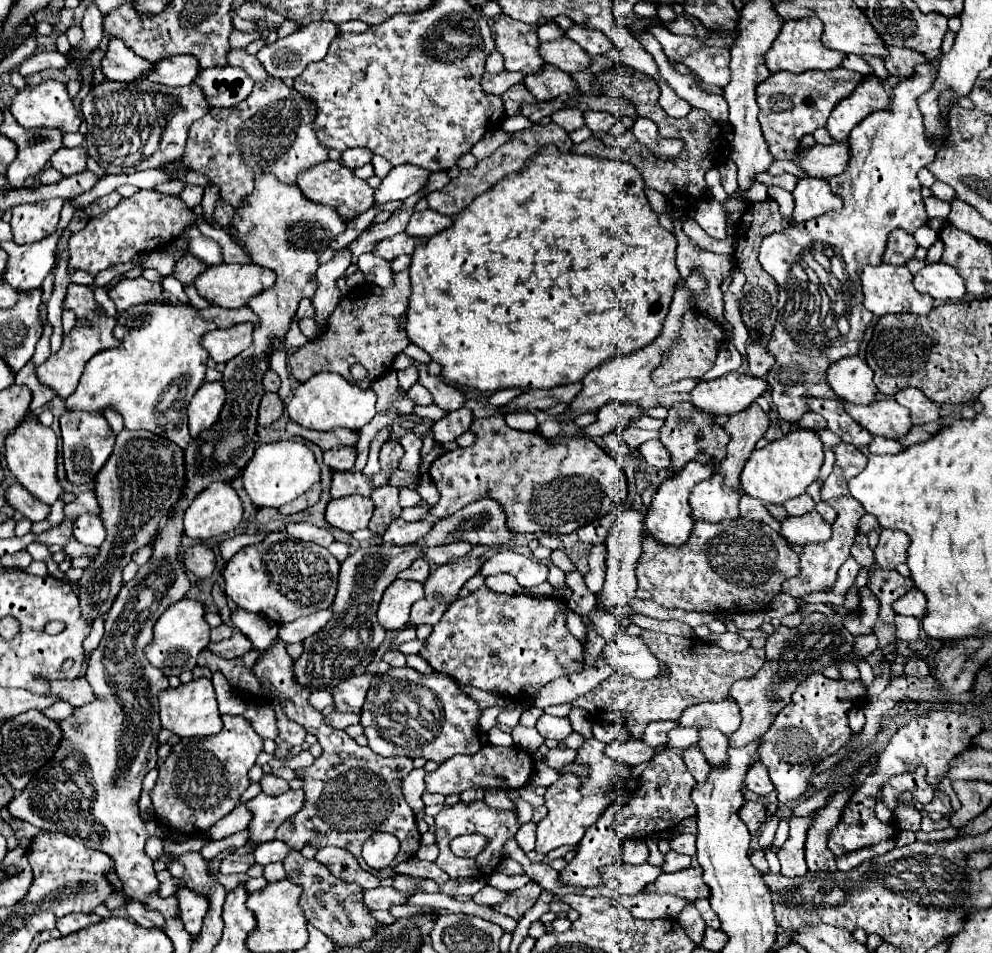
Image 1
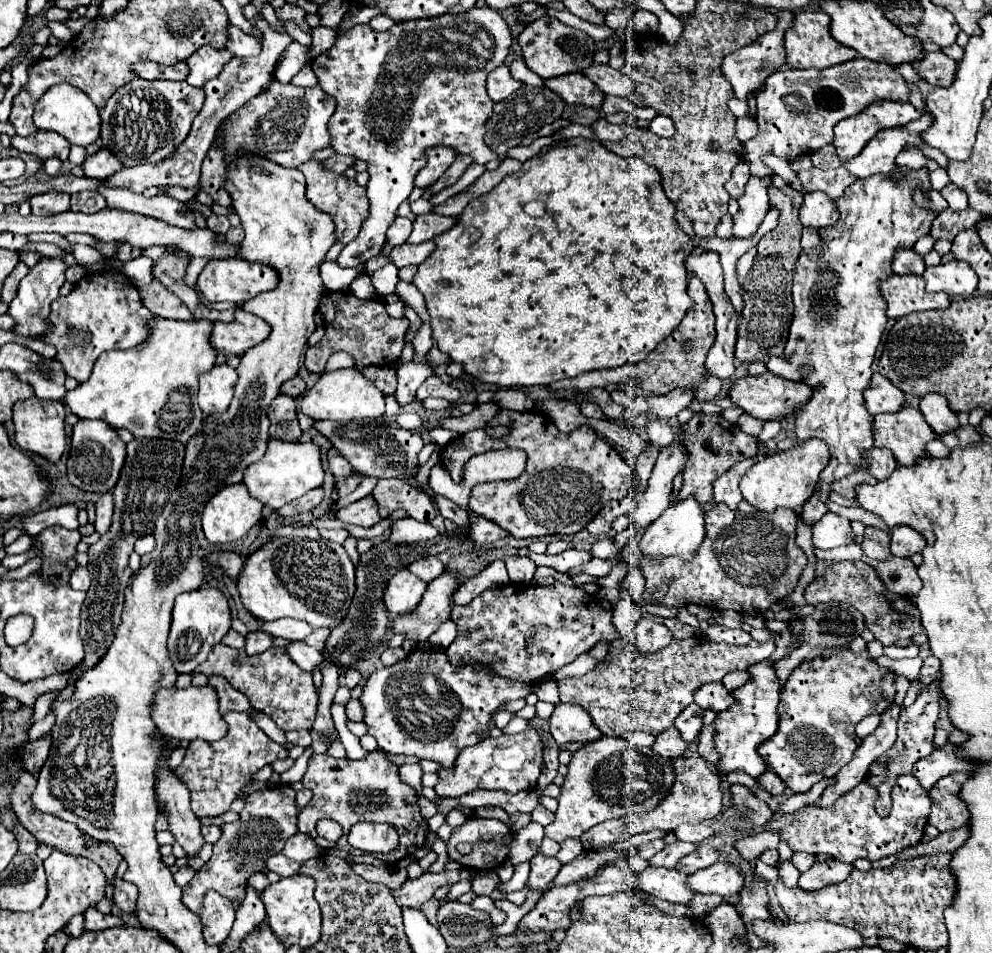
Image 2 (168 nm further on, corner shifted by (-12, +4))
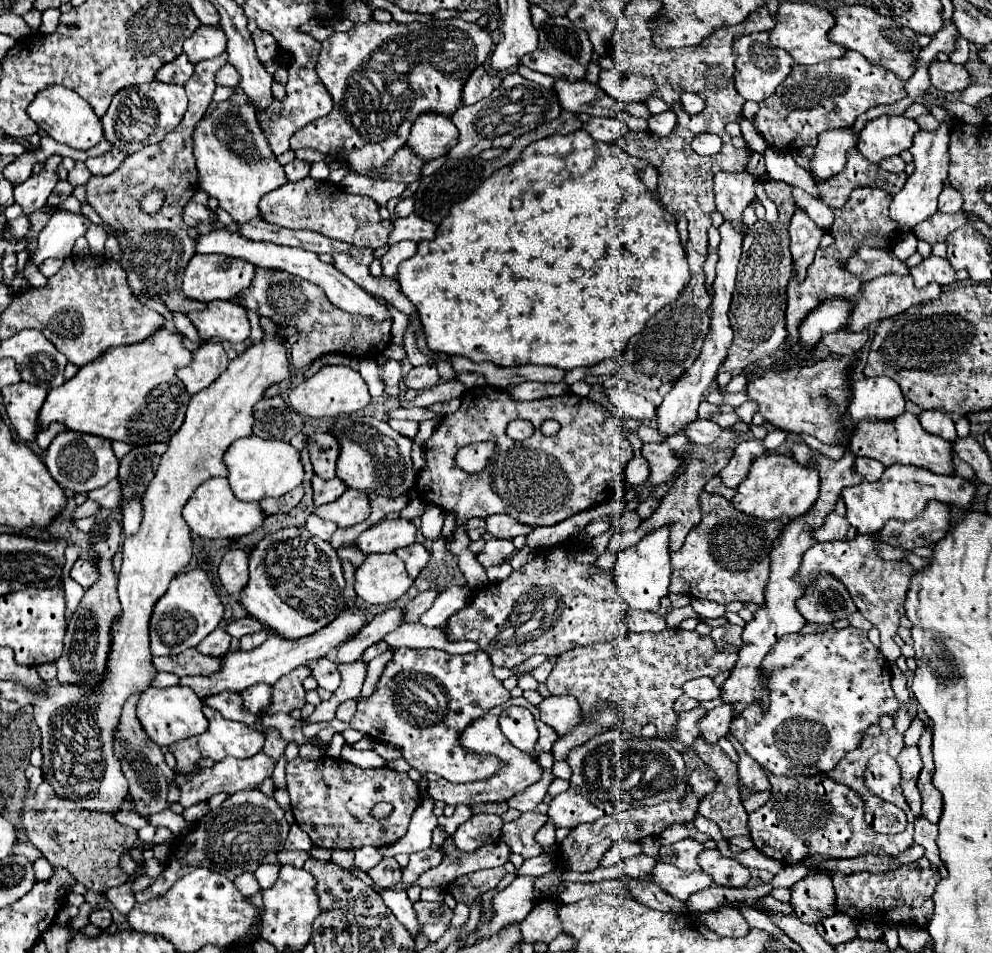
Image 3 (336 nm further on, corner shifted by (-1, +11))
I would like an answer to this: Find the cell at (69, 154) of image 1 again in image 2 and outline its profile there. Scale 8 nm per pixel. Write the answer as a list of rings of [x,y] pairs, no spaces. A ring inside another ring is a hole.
[[[101,148],[95,156],[87,156],[87,160],[83,162],[85,176],[87,178],[97,178],[97,180],[107,178],[121,168],[123,168],[123,164],[107,148]]]

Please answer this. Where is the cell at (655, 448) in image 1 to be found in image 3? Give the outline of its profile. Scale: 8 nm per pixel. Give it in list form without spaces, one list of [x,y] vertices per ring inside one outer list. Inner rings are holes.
[[[614,387],[614,389],[608,391],[608,397],[624,413],[626,419],[636,419],[640,423],[650,423],[656,415],[656,407],[648,399],[644,399],[642,395],[630,393],[628,389]]]

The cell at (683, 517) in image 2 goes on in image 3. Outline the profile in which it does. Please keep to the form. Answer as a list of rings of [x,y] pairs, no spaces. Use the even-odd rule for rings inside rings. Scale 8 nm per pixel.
[[[670,525],[658,527],[650,533],[646,533],[636,545],[624,549],[618,557],[616,563],[616,583],[618,583],[618,593],[626,601],[630,609],[642,609],[642,611],[658,611],[660,609],[660,599],[668,595],[668,585],[670,585],[670,575],[672,575],[672,565],[668,557],[668,533]]]

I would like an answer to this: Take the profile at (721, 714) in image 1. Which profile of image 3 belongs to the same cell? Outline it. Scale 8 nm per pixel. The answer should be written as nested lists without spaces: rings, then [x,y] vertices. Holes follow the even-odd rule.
[[[698,677],[684,685],[684,693],[696,701],[706,701],[718,697],[718,687],[710,677]]]

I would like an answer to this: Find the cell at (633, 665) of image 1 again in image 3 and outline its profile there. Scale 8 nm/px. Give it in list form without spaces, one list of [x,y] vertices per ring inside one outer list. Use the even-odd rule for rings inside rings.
[[[628,609],[626,611],[626,623],[628,623],[628,629],[634,633],[644,633],[644,631],[658,633],[658,631],[666,629],[664,617],[660,613],[654,613],[654,611],[632,611],[632,609]]]

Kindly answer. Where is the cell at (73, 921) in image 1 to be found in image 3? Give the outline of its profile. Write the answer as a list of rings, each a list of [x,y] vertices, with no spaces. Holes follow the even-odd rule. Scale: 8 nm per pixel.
[[[106,909],[92,911],[92,913],[90,913],[90,923],[96,925],[96,927],[100,927],[100,929],[104,931],[104,929],[108,929],[108,927],[112,925],[112,915],[110,915],[110,911],[106,911]]]

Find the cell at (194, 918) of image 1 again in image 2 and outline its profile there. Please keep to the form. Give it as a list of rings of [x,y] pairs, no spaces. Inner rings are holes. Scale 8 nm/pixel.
[[[275,786],[253,792],[245,800],[239,820],[221,826],[221,838],[213,844],[211,860],[199,872],[195,872],[187,886],[183,886],[183,904],[191,908],[191,912],[199,914],[201,898],[211,888],[231,900],[243,902],[249,876],[263,872],[265,858],[279,854],[293,834],[297,834],[295,790],[291,786]]]

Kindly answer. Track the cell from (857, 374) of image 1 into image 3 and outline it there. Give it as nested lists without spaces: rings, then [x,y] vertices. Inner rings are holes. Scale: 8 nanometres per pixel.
[[[864,377],[852,383],[848,413],[854,421],[876,417],[894,419],[904,411],[904,395],[890,377]]]

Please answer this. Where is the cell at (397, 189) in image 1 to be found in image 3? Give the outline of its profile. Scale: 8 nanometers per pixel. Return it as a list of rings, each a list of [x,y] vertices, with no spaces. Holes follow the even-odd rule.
[[[422,115],[424,119],[418,119],[414,123],[408,147],[412,153],[428,163],[432,159],[438,159],[448,153],[450,147],[458,141],[458,129],[450,119],[442,119],[442,115]]]

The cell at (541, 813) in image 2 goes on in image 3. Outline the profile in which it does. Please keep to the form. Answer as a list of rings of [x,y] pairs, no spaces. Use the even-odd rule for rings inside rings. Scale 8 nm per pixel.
[[[526,811],[516,821],[504,823],[501,839],[510,846],[513,853],[525,859],[538,857],[542,853],[542,847],[536,843],[534,833],[546,821],[548,821],[546,815],[540,815],[536,811]]]

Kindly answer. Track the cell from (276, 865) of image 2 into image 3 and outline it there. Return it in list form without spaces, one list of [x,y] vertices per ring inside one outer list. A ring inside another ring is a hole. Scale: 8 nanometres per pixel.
[[[280,851],[278,853],[278,865],[302,867],[306,859],[308,859],[308,853],[306,851]]]

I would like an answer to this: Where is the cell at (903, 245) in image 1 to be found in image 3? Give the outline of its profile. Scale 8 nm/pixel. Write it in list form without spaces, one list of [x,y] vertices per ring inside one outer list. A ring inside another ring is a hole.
[[[860,247],[850,263],[848,263],[848,271],[852,275],[858,275],[862,281],[870,281],[874,277],[886,275],[886,273],[898,273],[898,275],[906,275],[908,273],[908,265],[904,261],[900,261],[892,249],[872,249],[872,247]]]

